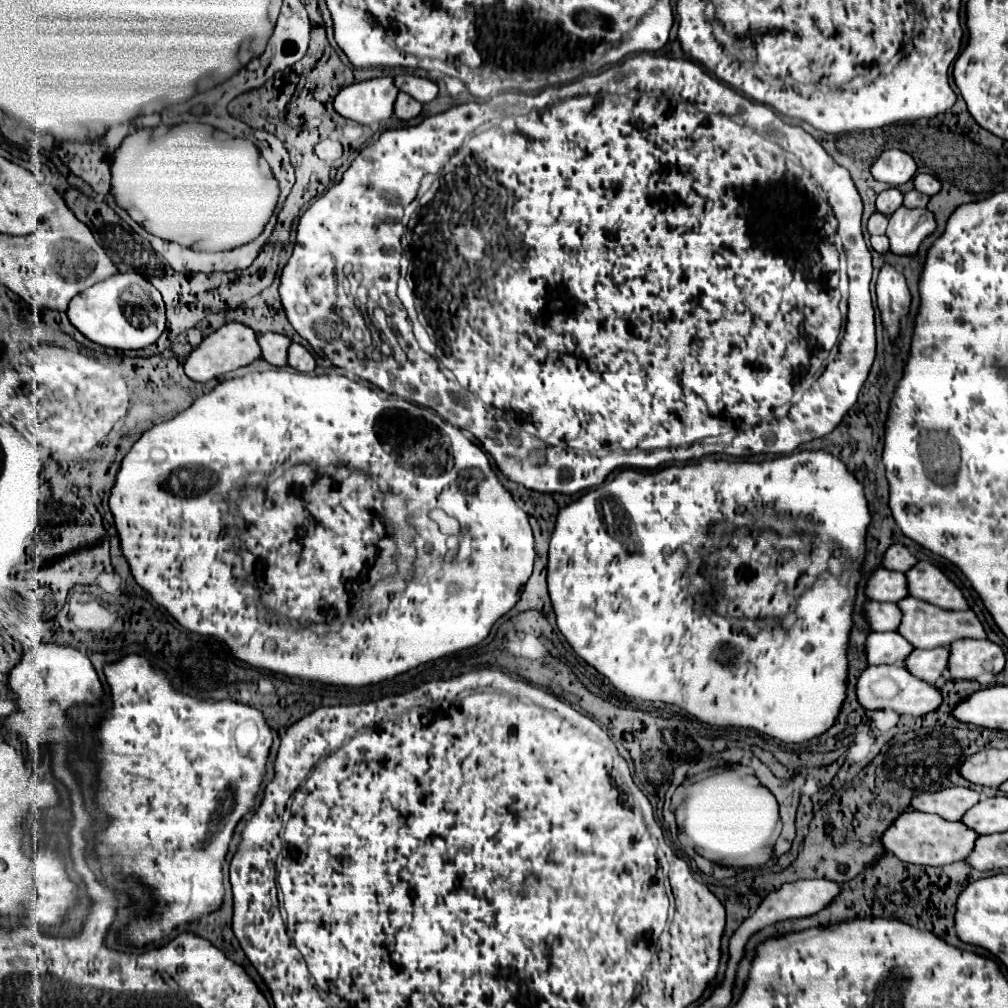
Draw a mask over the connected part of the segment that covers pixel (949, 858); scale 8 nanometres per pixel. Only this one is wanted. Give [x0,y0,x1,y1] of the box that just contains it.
[882,813,980,865]

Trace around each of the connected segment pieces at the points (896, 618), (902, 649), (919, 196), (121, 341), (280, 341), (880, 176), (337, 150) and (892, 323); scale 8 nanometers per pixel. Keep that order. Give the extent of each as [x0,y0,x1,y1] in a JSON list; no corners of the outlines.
[[864,601,900,631],[866,633,914,665],[904,189,930,209],[66,273,166,349],[260,333,290,367],[870,149,916,185],[316,138,343,164],[876,265,910,341]]

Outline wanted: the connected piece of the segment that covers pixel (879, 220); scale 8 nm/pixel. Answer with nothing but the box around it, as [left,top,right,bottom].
[868,211,888,235]

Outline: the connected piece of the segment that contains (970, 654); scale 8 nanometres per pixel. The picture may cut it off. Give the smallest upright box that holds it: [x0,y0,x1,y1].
[948,639,1004,679]

